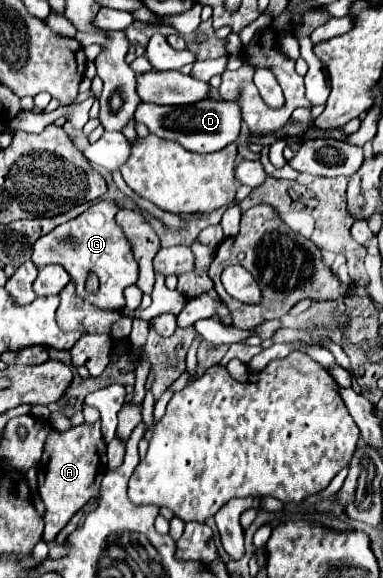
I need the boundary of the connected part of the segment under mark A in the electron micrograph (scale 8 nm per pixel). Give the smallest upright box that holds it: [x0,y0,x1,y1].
[37,423,105,541]

